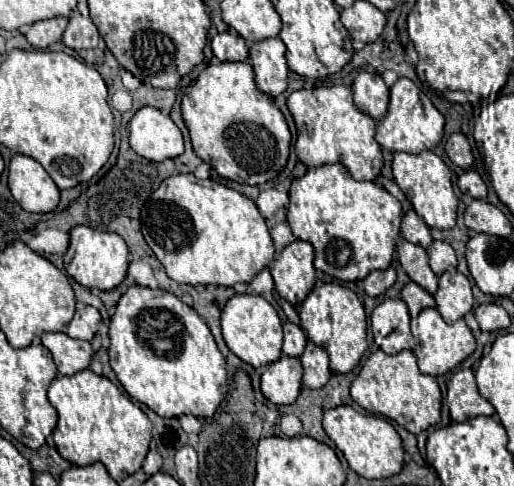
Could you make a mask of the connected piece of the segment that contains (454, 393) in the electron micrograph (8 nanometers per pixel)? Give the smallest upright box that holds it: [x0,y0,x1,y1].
[448,369,494,421]

